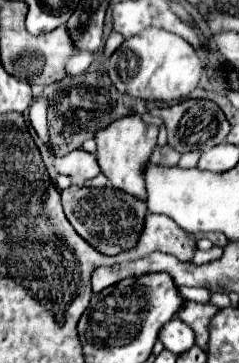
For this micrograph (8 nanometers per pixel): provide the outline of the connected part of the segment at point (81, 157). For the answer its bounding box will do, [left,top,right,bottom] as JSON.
[56,149,100,179]

